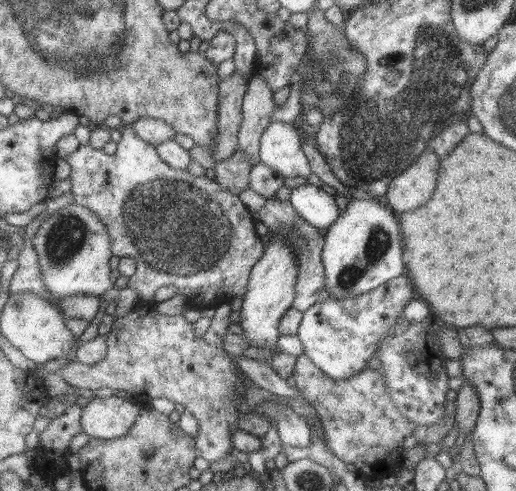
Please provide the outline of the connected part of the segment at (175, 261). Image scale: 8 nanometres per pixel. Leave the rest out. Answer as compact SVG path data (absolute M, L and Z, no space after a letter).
M122 125L120 127L121 138L116 142L115 154L105 154L102 149L91 148L88 144L77 147L69 156L61 161L67 164L70 168L69 176L67 179L71 180L70 190L73 193L73 203L81 206L86 206L91 209L96 217L103 222L109 233L111 242L111 256L135 259L135 272L128 277L126 286L135 288L139 301L151 301L154 297L155 291L162 286L175 286L176 290L181 293L189 302L192 308L197 309L210 309L218 307L219 305L230 302L233 298L242 298L245 294L247 281L251 267L258 261L259 255L263 254L263 244L259 240L259 236L255 233L255 219L251 217L251 213L245 205L239 201L239 196L231 194L226 191L222 186L219 186L213 179L205 176L196 178L186 170L177 170L167 166L157 154L156 145L150 142L145 142L139 138L131 128L131 125Z

